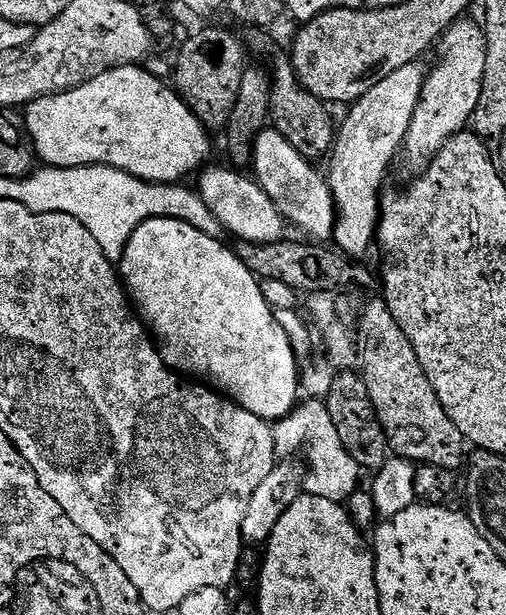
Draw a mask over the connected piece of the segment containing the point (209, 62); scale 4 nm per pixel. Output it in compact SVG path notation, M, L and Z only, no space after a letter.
M200 29L180 49L176 57L176 82L174 88L184 102L192 109L192 114L209 131L227 130L228 120L238 99L238 87L242 87L242 75L246 45L228 29Z

